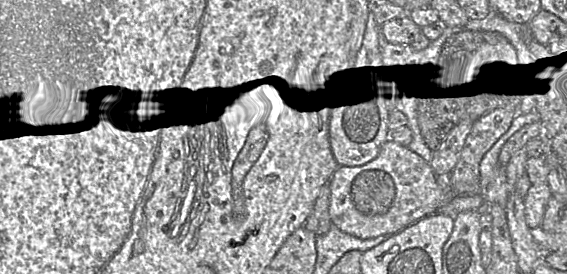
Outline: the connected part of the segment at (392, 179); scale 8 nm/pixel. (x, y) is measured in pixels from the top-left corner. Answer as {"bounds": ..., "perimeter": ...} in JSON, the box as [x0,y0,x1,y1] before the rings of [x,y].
{"bounds":[329,139,459,239],"perimeter":[[[388,139],[380,149],[378,156],[372,161],[362,165],[362,166],[339,166],[334,174],[332,175],[329,185],[330,185],[330,206],[329,213],[331,222],[342,232],[352,235],[354,237],[360,239],[373,239],[379,236],[394,235],[408,226],[412,225],[419,219],[426,217],[428,215],[432,215],[437,213],[446,203],[448,203],[452,197],[459,196],[455,195],[451,189],[451,192],[446,192],[443,190],[437,183],[436,174],[434,173],[431,165],[427,163],[420,155],[411,151],[407,146],[400,145],[393,141],[392,139]]]}

